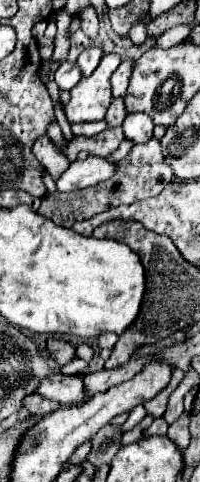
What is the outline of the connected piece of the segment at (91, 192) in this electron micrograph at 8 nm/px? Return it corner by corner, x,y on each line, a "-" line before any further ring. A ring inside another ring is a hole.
153,136
151,140
147,140
143,144
135,144
131,148
131,152
127,154
127,158
121,160
121,170
117,170
117,174
113,178
109,178
105,182
99,182
97,186
87,186
85,190
75,190
75,192
49,192
43,198
43,202
41,202
39,214
47,216
49,220
53,220
59,226
71,228
73,222
91,218
91,216
95,216
99,212
105,212
105,210
113,208
113,206
133,204
137,200
153,198
171,180
173,180
173,168
163,158
161,142

